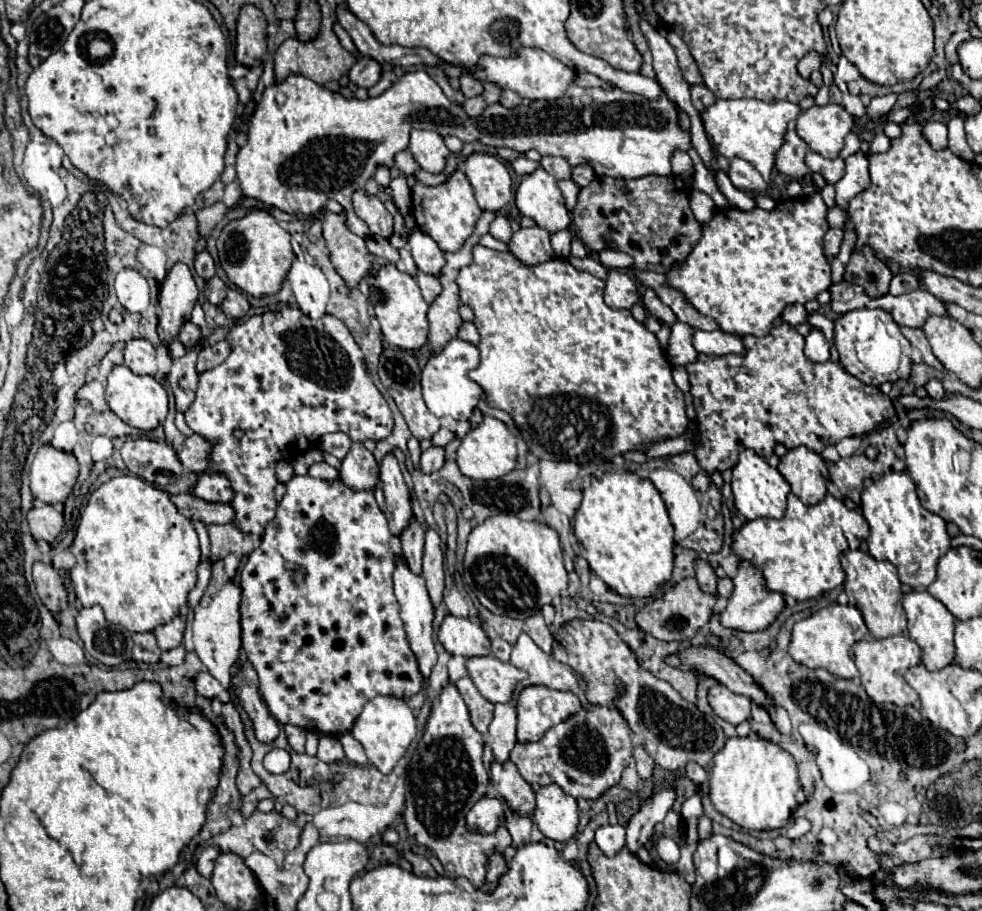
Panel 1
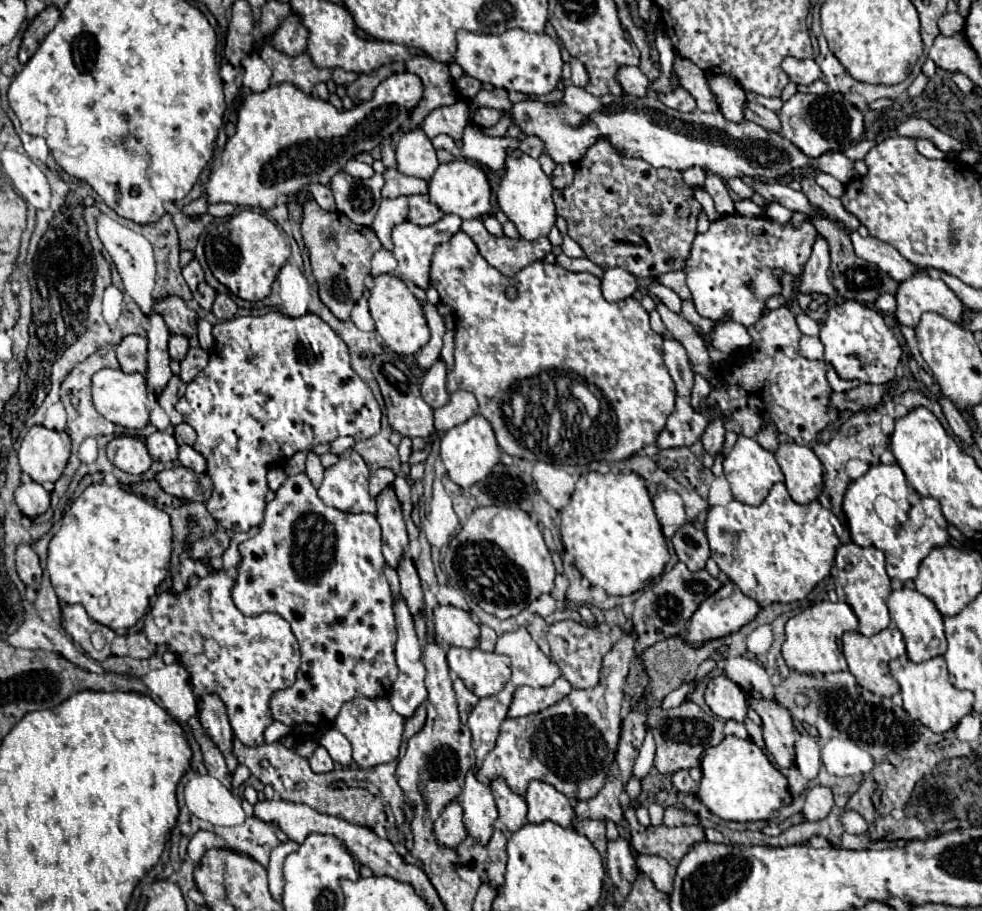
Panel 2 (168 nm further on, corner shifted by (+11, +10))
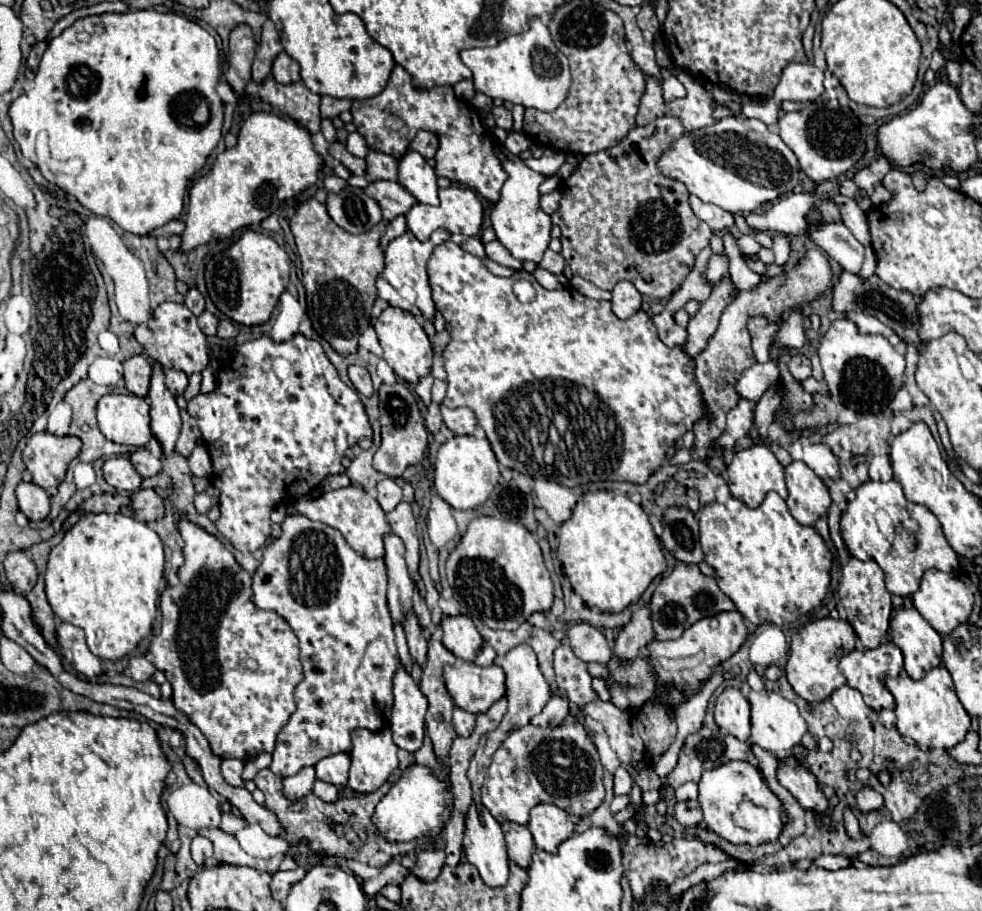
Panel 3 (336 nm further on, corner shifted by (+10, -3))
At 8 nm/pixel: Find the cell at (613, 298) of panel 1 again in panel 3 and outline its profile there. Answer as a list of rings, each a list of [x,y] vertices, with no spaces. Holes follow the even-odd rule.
[[[618,281],[616,287],[612,289],[612,313],[618,319],[628,319],[632,317],[640,305],[642,305],[642,295],[630,281]]]

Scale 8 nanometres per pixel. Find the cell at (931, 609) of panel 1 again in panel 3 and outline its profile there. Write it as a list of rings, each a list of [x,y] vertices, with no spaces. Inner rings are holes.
[[[900,609],[890,621],[890,641],[894,641],[904,653],[904,669],[912,679],[922,679],[930,669],[942,665],[942,637],[934,627],[914,609]]]

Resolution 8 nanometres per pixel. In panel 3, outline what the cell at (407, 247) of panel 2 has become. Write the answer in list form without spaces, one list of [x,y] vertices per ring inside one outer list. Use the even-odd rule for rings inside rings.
[[[436,229],[426,241],[418,241],[410,231],[406,231],[402,237],[396,237],[394,241],[390,241],[390,245],[384,251],[386,269],[382,271],[382,275],[376,281],[378,297],[388,301],[390,305],[396,305],[396,307],[410,311],[416,317],[432,319],[434,313],[436,313],[436,307],[434,307],[434,301],[432,301],[432,295],[430,295],[426,263],[428,263],[430,255],[434,253],[434,249],[448,239],[450,239],[450,233],[446,229]]]

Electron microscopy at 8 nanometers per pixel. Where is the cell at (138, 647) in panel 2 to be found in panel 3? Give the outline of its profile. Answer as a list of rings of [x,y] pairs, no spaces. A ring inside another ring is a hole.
[[[140,655],[140,657],[132,657],[128,667],[130,667],[130,675],[132,675],[132,679],[136,679],[136,681],[148,681],[148,679],[152,677],[152,673],[156,671],[156,667],[154,667],[144,655]]]

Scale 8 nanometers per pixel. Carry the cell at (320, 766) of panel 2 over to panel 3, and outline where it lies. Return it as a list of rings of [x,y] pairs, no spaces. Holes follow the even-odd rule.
[[[316,781],[312,791],[314,791],[314,795],[318,795],[324,801],[336,801],[338,799],[338,787],[330,785],[326,781]]]

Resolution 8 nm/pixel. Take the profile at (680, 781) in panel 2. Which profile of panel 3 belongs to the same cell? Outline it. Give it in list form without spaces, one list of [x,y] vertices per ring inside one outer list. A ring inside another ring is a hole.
[[[678,801],[674,805],[674,817],[684,827],[696,827],[702,821],[702,809],[698,801]]]

